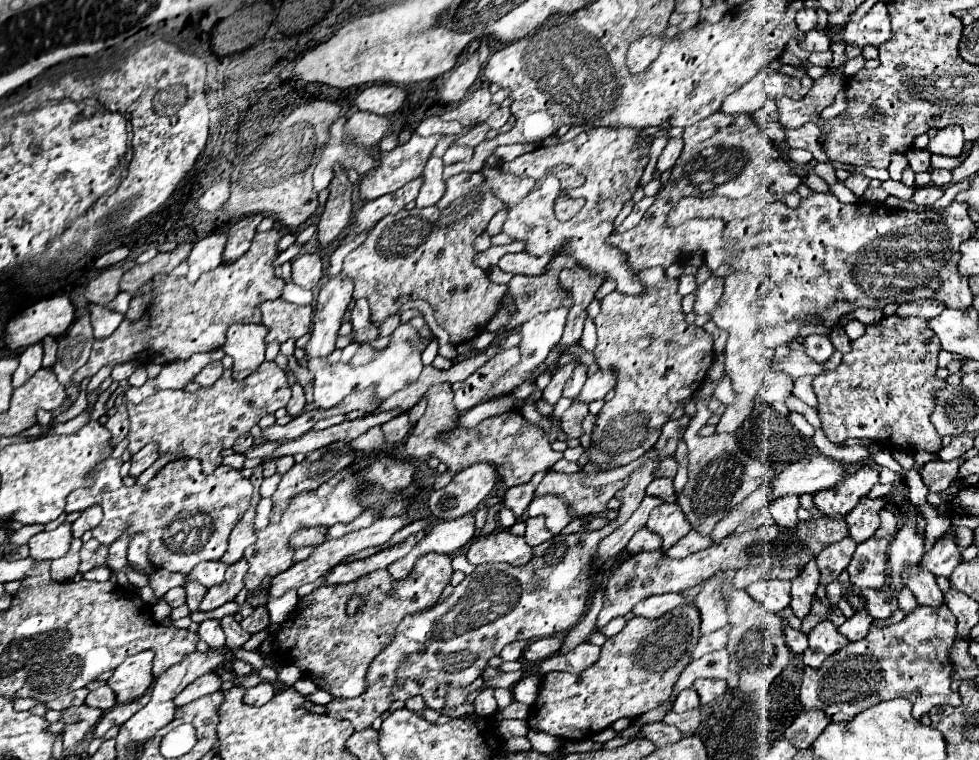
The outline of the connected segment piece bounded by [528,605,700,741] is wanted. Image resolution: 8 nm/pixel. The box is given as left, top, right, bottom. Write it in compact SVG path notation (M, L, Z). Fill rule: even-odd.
M694 605L652 621L642 617L630 619L618 635L602 645L598 663L582 673L554 671L544 677L538 699L530 707L528 725L564 741L582 741L610 727L616 719L640 717L670 697L676 679L690 663L690 651L698 639L700 613Z

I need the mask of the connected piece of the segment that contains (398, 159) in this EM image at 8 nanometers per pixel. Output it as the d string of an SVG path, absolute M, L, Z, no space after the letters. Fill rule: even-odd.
M412 133L412 137L410 137L408 143L398 145L396 149L392 149L392 151L388 151L388 153L382 153L382 155L380 155L380 165L378 165L376 169L372 169L366 177L360 179L360 185L358 185L360 197L372 201L372 199L378 199L378 197L382 197L382 195L386 195L386 193L394 193L396 189L400 189L400 187L406 185L408 181L420 177L422 171L424 171L424 165L426 165L426 161L428 161L428 157L430 157L430 153L432 153L432 149L436 147L436 143L438 143L442 137L444 137L444 135L422 137L422 135L418 135L418 133Z

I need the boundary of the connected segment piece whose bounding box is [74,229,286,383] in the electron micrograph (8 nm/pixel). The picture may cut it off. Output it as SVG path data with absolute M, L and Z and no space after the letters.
M270 229L266 233L256 233L252 247L234 263L220 265L214 271L204 273L194 285L176 283L176 277L168 275L164 281L156 281L154 289L158 297L154 305L138 319L124 319L112 337L94 341L90 359L82 365L74 379L80 383L84 377L92 377L106 363L124 363L130 359L144 361L144 351L150 355L152 363L172 363L184 361L194 353L220 349L226 341L226 329L234 323L260 323L258 303L266 299L280 297L284 281L272 271L272 261L278 257L276 243L280 231Z

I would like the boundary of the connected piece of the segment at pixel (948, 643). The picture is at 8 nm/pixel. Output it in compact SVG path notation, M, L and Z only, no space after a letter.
M920 605L912 613L908 613L902 621L886 627L870 627L868 635L860 641L848 643L844 649L834 653L834 657L828 657L820 669L804 669L802 675L802 687L800 687L800 701L804 711L820 709L826 713L826 717L832 723L850 721L860 711L866 711L882 701L904 697L914 705L914 717L920 719L924 713L928 713L934 705L954 705L958 707L962 703L962 697L958 691L952 689L952 671L954 663L950 659L950 649L956 641L956 617L948 607L928 607Z

